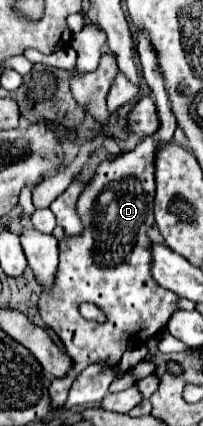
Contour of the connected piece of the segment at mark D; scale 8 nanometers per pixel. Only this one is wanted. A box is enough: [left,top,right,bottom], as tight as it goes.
[38,26,178,406]

